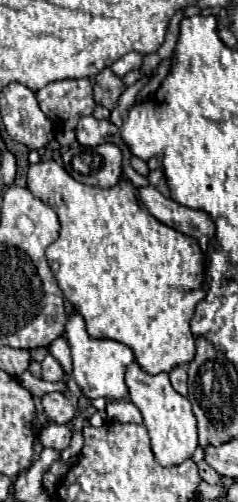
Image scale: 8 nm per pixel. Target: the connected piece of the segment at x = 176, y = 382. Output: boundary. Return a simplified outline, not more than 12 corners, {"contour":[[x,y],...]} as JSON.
{"contour":[[179,365],[169,371],[171,385],[187,395],[187,367]]}

